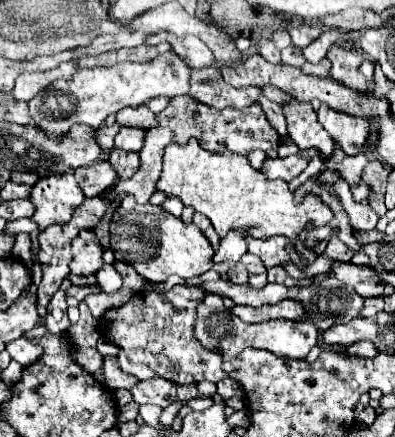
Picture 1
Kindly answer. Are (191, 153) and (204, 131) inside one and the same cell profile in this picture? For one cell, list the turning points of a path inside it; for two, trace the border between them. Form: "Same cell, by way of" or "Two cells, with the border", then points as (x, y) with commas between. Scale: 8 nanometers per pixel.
Two cells, with the border (173, 143), (183, 145), (189, 139), (197, 139), (198, 144), (206, 150), (219, 153), (230, 151), (235, 155), (247, 157)

